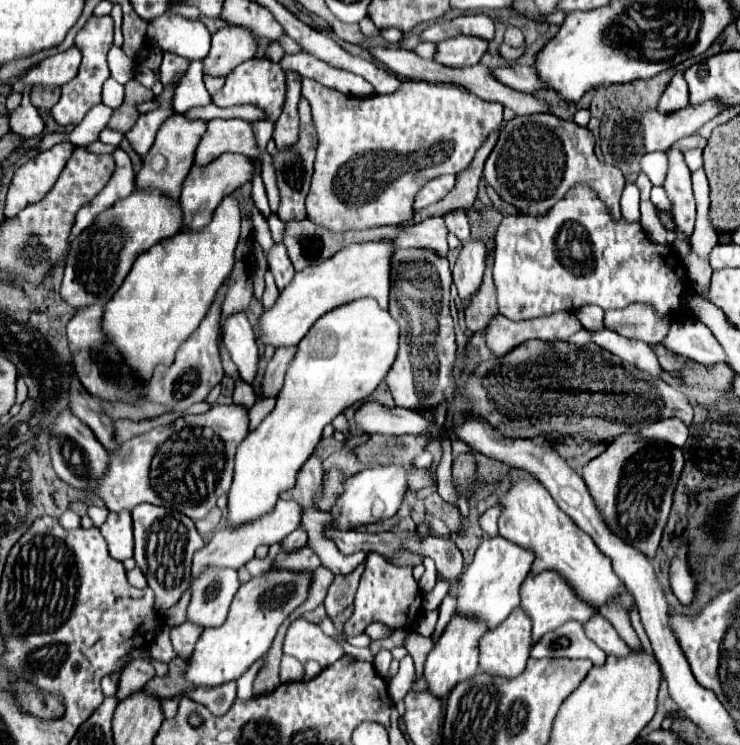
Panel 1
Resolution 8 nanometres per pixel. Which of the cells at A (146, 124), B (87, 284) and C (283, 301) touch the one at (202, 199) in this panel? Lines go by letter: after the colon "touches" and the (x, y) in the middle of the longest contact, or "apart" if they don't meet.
A: apart
B: touches (181, 213)
C: apart

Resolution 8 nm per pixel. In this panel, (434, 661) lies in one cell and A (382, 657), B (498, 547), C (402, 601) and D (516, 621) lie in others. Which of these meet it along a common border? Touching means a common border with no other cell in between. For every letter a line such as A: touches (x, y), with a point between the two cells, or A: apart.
A: apart
B: touches (473, 618)
C: apart
D: touches (478, 650)

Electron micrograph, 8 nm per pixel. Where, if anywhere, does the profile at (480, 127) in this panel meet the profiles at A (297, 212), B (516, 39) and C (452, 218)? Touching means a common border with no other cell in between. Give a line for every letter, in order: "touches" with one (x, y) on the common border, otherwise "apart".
A: touches (313, 166)
B: apart
C: apart

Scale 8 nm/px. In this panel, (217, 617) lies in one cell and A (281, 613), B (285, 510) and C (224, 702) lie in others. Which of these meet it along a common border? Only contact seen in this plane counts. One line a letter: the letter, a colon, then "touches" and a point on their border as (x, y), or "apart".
A: touches (227, 612)
B: touches (215, 568)
C: apart

